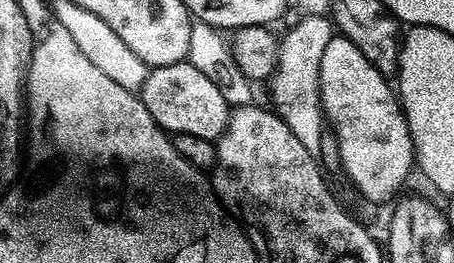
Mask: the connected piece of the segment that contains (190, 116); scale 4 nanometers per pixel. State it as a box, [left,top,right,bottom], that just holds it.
[140,62,232,142]

